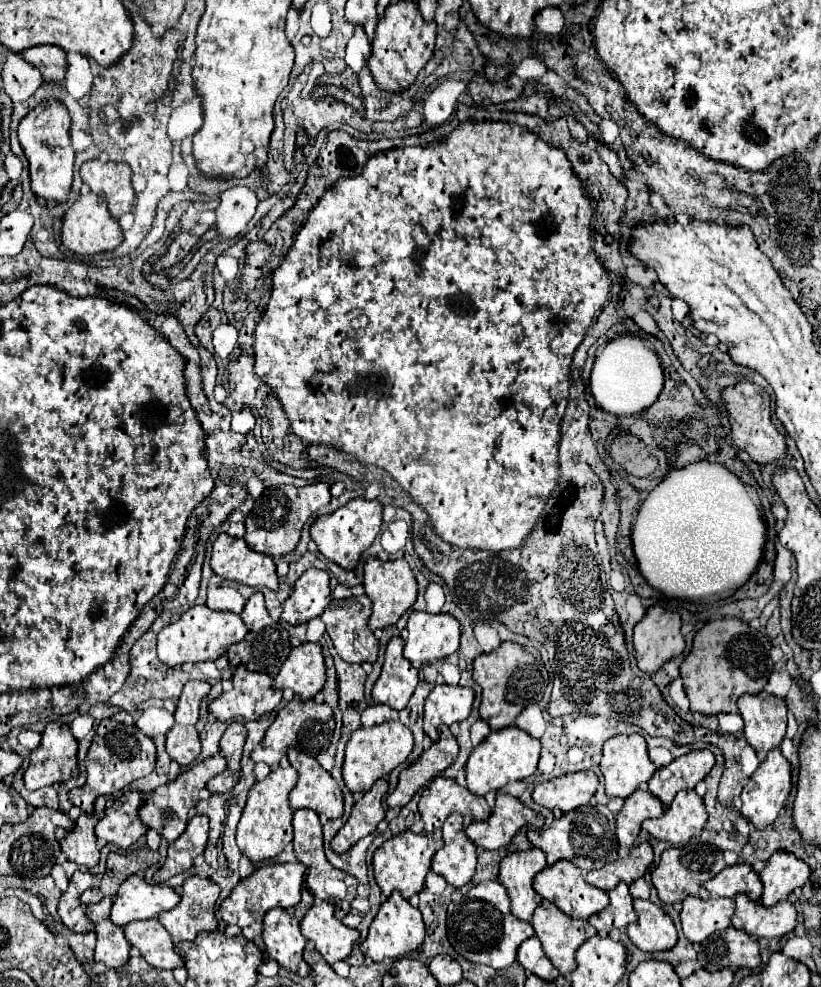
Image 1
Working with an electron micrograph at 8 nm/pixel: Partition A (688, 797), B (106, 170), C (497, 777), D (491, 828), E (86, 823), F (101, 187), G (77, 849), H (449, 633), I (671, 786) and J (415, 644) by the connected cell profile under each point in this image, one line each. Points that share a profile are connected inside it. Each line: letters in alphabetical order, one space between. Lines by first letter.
A
B F
C
D
E G
H J
I

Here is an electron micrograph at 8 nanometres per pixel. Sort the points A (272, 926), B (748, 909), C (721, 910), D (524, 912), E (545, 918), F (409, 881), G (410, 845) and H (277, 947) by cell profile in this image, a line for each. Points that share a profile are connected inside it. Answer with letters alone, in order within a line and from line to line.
A H
B
C
D
E
F G

